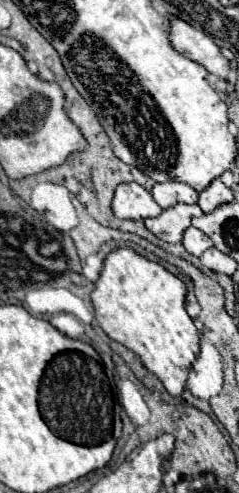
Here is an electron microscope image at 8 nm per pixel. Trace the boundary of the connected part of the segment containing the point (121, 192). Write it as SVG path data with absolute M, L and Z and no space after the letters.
M135 182L117 186L111 208L117 218L129 218L129 220L155 218L163 212L161 206L153 200L151 192Z

